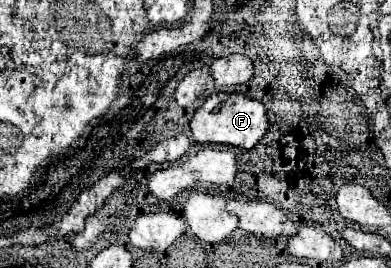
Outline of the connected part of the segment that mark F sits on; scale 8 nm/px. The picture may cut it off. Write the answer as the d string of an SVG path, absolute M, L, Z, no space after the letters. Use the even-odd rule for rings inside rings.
M212 94L194 114L192 122L192 138L196 142L210 144L232 144L238 148L254 148L268 130L268 114L262 102L244 96L244 94Z

